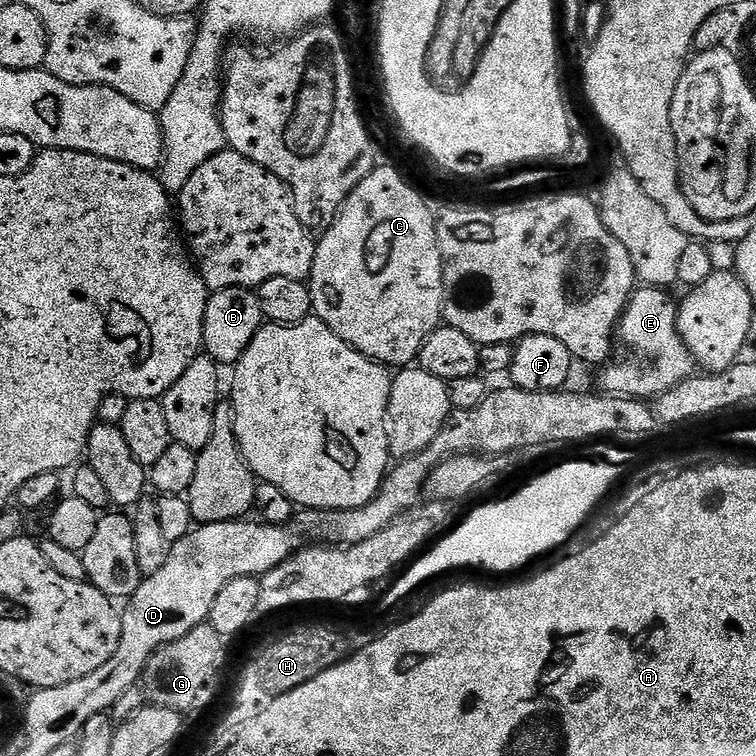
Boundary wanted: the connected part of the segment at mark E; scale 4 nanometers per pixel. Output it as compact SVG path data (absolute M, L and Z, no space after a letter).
M647 286L637 287L632 293L618 325L619 347L621 344L632 357L621 364L609 363L603 369L605 393L652 402L693 375L694 361L678 330L678 304L668 295L663 288Z

